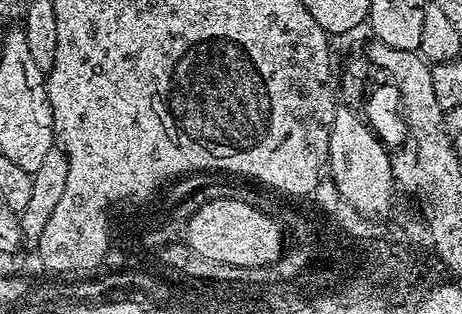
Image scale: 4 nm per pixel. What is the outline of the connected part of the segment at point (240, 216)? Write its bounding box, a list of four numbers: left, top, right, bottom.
[185,200,285,267]

